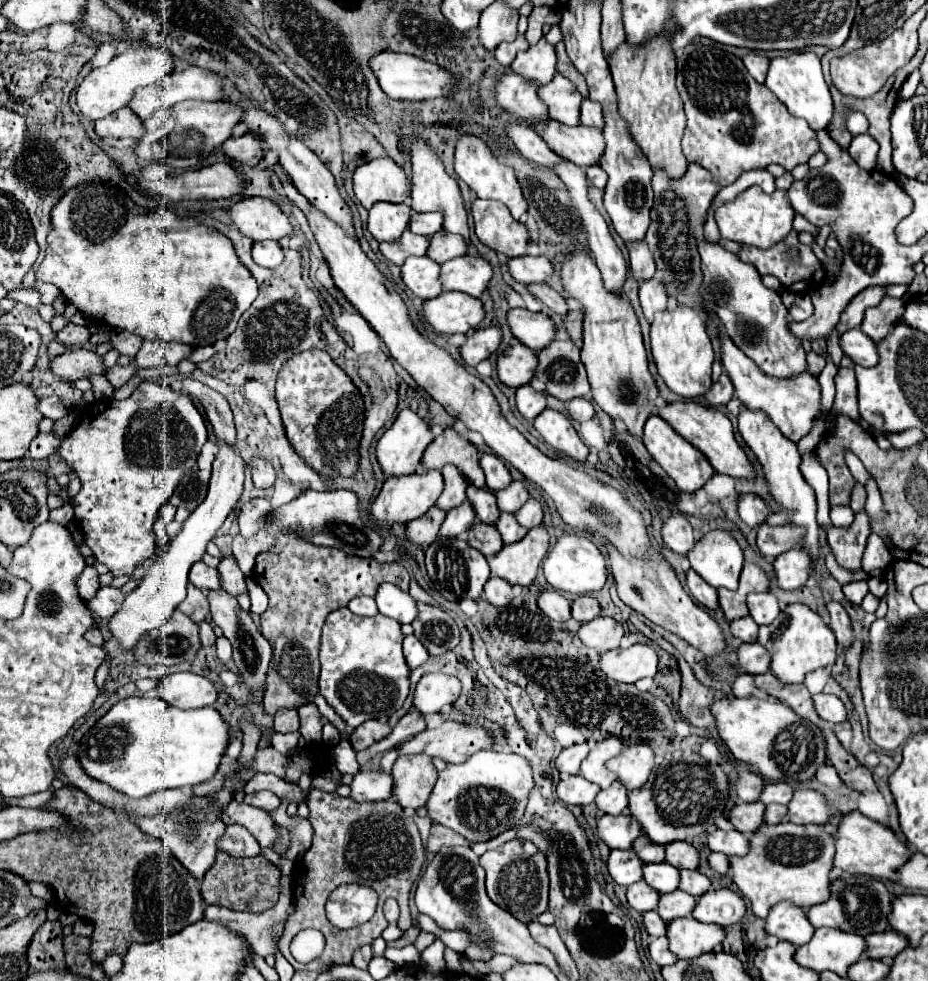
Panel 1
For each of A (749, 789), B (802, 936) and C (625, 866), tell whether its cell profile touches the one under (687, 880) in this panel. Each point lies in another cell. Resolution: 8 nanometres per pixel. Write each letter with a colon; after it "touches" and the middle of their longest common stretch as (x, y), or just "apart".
A: apart
B: apart
C: apart

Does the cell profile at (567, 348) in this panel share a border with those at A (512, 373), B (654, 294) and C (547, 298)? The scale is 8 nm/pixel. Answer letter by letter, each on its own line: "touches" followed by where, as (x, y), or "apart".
A: touches (536, 364)
B: apart
C: apart

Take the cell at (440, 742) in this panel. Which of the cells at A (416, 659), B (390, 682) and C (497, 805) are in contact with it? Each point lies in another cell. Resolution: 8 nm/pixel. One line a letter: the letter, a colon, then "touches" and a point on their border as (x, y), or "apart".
A: apart
B: apart
C: touches (467, 757)

